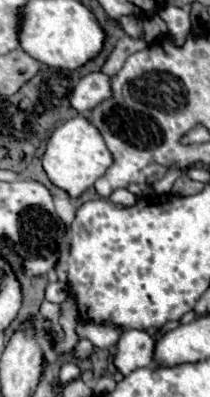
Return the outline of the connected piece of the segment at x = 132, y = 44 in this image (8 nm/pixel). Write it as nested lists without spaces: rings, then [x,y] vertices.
[[[124,34],[124,36],[118,40],[116,48],[112,50],[112,54],[108,56],[102,72],[108,74],[108,76],[118,74],[118,70],[120,70],[122,64],[126,62],[126,58],[128,58],[130,54],[136,54],[136,52],[144,50],[144,48],[146,48],[146,42],[144,42],[144,40],[138,40],[138,38],[132,38],[132,36],[126,36],[126,34]]]

